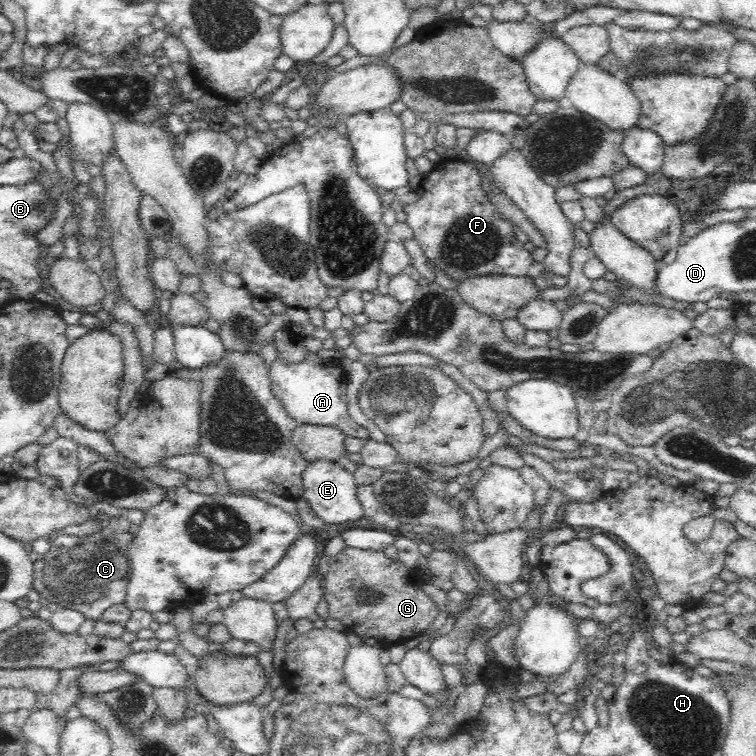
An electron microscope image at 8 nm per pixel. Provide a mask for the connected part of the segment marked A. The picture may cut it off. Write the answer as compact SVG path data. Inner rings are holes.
M289 328L280 329L275 335L269 362L272 391L292 419L303 425L337 427L346 437L369 438L369 432L355 424L349 416L346 382L348 374L340 360L324 359L306 349L302 335Z

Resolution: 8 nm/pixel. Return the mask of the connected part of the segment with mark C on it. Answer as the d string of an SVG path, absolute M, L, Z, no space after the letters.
M113 531L110 537L94 534L87 537L75 538L73 536L58 536L50 552L44 556L44 560L36 561L33 566L33 590L40 592L42 600L46 600L52 610L61 608L76 609L86 618L96 620L101 618L102 613L115 604L125 600L127 590L127 577L130 576L130 560L127 550L115 537L118 535Z

